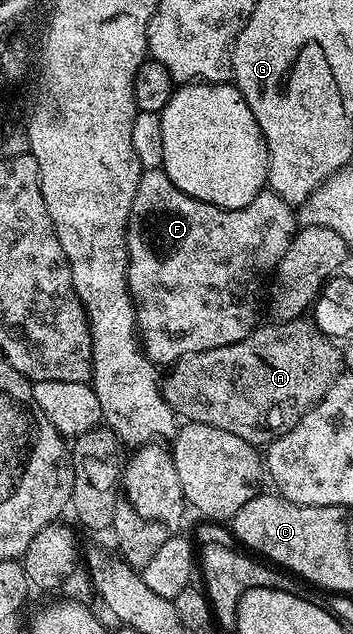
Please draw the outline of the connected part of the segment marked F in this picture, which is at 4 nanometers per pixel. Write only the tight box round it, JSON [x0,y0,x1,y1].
[126,168,296,366]

